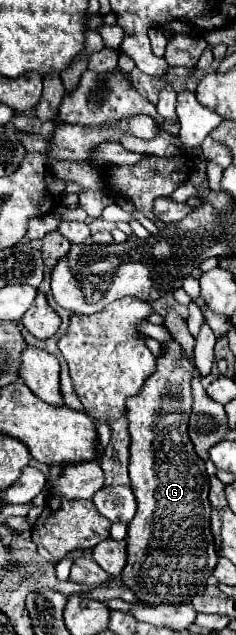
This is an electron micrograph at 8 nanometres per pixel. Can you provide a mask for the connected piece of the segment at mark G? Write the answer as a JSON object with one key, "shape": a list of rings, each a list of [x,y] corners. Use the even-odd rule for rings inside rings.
{"shape":[[[178,341],[162,345],[162,355],[156,357],[156,371],[144,381],[142,389],[126,399],[126,415],[130,421],[130,481],[138,501],[138,511],[128,523],[128,563],[122,571],[124,585],[148,605],[182,605],[206,589],[208,577],[216,567],[218,553],[208,527],[208,473],[204,461],[192,449],[188,437],[188,417],[192,411],[192,359],[182,351]]]}

